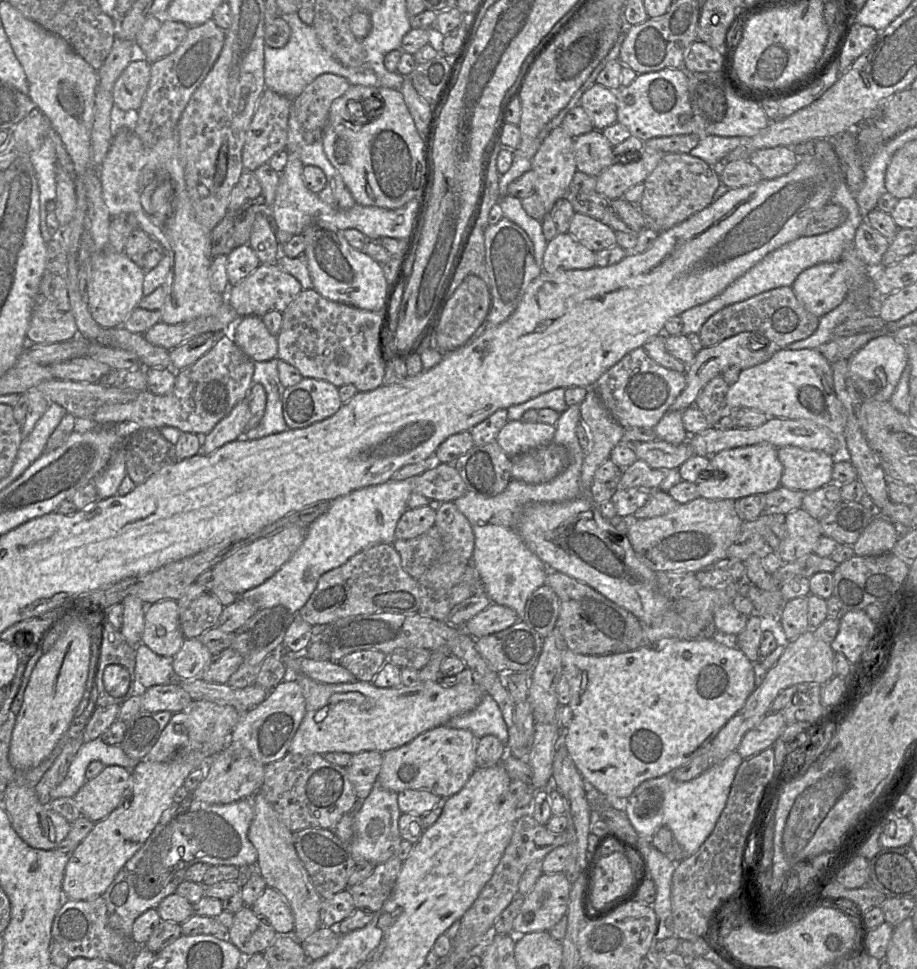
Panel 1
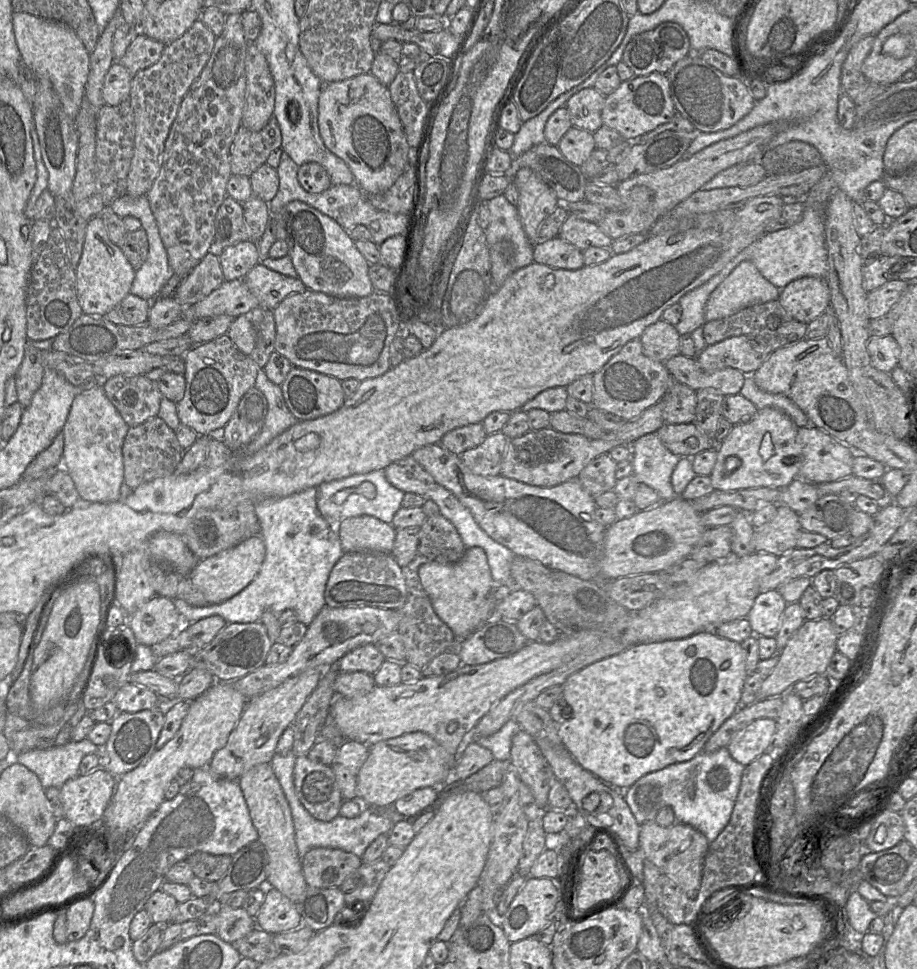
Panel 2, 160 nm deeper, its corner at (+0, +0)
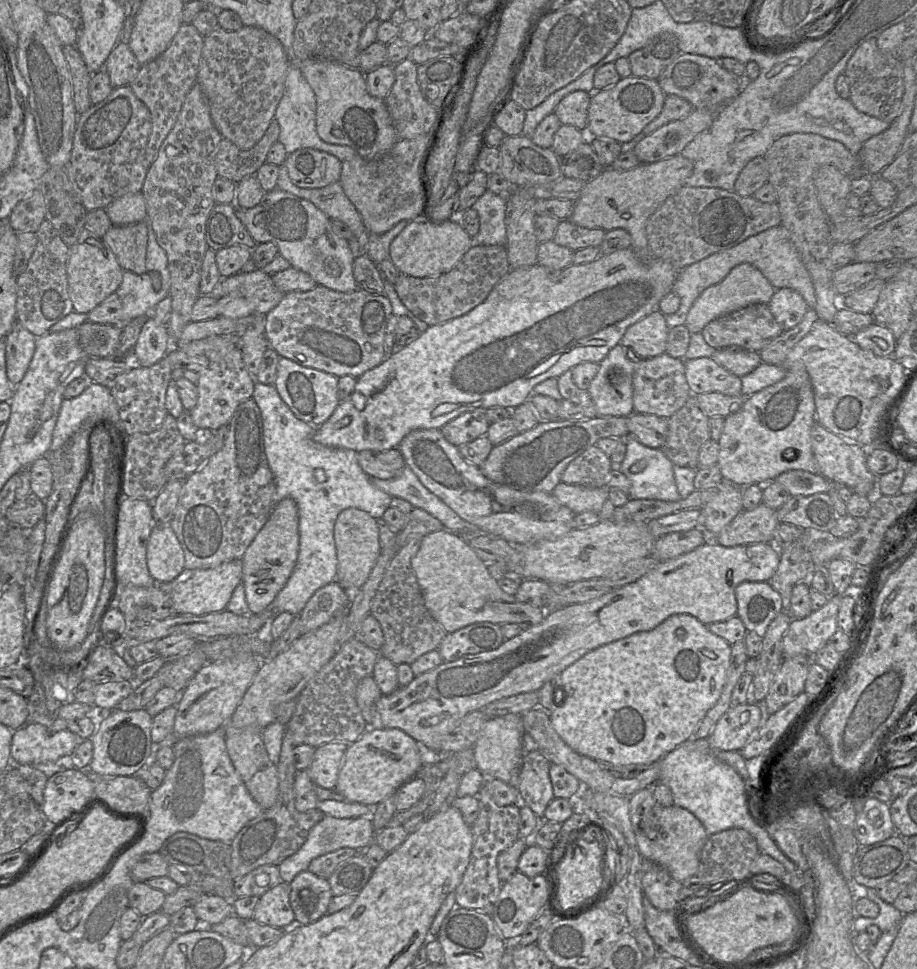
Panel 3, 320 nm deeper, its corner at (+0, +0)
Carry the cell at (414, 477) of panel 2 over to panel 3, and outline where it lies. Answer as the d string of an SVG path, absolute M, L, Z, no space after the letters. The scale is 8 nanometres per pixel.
M398 447L383 450L362 450L357 452L357 460L369 477L391 479L404 467L405 460Z

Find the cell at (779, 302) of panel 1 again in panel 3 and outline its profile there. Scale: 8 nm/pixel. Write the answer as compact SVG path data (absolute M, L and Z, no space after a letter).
M752 304L712 320L700 333L706 343L715 349L741 348L758 353L783 331L767 304Z

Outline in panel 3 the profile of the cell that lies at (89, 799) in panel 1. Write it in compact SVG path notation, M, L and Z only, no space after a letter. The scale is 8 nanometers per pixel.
M76 768L60 771L48 778L40 810L47 823L58 822L79 810L94 794L94 785L86 773Z

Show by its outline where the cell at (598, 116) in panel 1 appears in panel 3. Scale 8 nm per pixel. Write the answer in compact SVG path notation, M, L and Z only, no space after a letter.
M585 91L571 92L560 101L553 113L561 124L572 125L586 132L590 99L591 94Z

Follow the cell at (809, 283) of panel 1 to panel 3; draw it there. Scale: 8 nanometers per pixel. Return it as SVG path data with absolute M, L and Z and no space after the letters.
M791 288L776 289L767 305L784 330L791 329L800 323L809 310L802 295Z

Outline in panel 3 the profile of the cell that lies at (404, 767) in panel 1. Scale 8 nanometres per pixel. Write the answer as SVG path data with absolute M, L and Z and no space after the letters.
M368 728L357 741L349 744L338 774L335 791L342 795L345 801L374 808L387 797L395 795L403 784L414 778L422 764L422 751L420 751L417 741L403 730L397 728Z

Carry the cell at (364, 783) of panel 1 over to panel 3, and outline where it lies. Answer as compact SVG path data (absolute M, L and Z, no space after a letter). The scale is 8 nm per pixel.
M331 742L315 748L312 763L306 769L314 784L325 789L335 789L348 746L344 742Z

